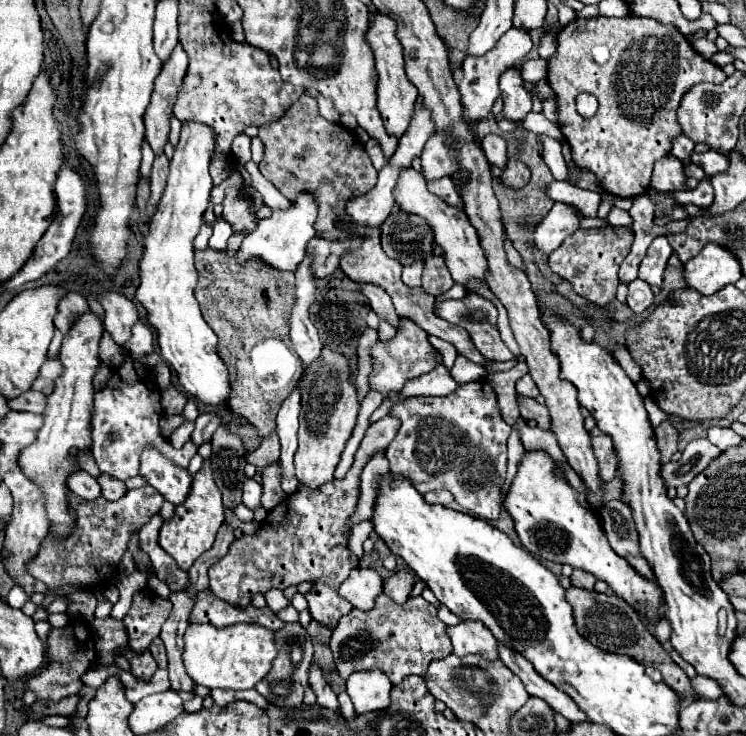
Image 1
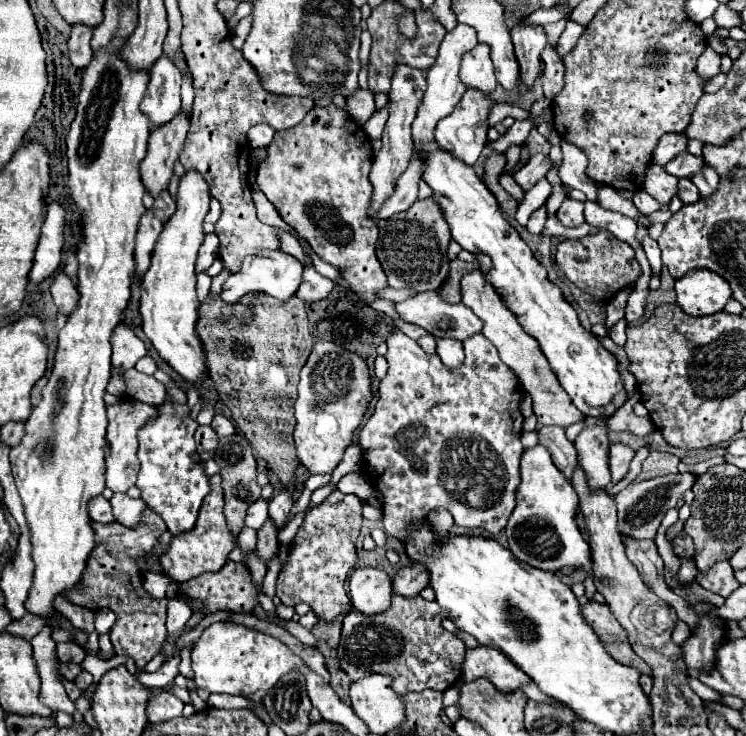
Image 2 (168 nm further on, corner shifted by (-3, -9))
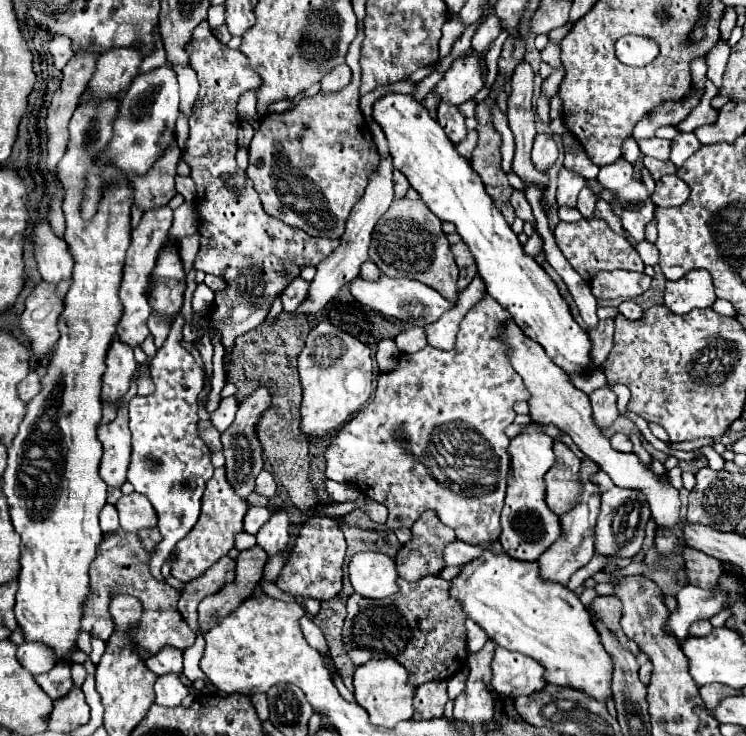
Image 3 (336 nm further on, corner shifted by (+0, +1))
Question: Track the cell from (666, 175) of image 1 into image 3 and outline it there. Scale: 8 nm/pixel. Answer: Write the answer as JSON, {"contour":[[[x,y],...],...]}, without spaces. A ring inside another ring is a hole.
{"contour":[[[649,156],[643,160],[643,164],[645,164],[645,168],[649,170],[649,174],[653,176],[655,182],[659,182],[667,174],[675,174],[677,172],[677,168],[673,166],[673,162],[661,162],[661,160],[649,158]]]}

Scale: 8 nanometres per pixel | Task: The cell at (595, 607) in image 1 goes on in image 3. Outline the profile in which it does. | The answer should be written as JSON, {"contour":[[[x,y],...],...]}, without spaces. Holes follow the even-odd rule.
{"contour":[[[597,596],[593,602],[591,602],[591,610],[593,610],[593,616],[597,620],[601,620],[609,630],[611,634],[619,640],[619,644],[623,648],[627,648],[631,654],[639,654],[639,648],[633,640],[625,638],[621,626],[619,626],[619,618],[621,618],[621,602],[617,602],[615,596]]]}

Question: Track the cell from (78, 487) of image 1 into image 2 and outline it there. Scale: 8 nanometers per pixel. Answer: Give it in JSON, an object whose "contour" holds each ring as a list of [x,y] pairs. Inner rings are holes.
{"contour":[[[96,496],[96,498],[90,502],[90,518],[92,518],[94,522],[100,522],[100,524],[110,524],[110,522],[114,522],[110,502],[108,502],[104,496]]]}

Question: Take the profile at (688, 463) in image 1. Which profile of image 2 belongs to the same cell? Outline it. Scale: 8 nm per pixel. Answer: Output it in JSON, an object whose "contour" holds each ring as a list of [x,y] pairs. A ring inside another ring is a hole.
{"contour":[[[692,472],[684,474],[668,474],[658,476],[644,482],[634,482],[628,488],[624,488],[614,500],[618,508],[618,532],[620,536],[632,536],[640,540],[652,540],[658,532],[658,526],[664,518],[664,514],[676,506],[678,496],[682,496],[688,488],[692,488],[696,476]]]}

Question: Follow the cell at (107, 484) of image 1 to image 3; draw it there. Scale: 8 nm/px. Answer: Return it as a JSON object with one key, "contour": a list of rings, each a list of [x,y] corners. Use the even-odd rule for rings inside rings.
{"contour":[[[123,494],[115,508],[119,512],[119,524],[127,532],[137,532],[157,524],[157,514],[153,514],[153,506],[143,494]]]}

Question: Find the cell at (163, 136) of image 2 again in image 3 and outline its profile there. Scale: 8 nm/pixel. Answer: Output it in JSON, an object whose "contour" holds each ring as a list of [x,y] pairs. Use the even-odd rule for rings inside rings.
{"contour":[[[173,138],[169,148],[145,174],[131,176],[131,182],[135,186],[135,206],[149,210],[167,204],[175,196],[175,168],[179,158],[181,150],[177,146],[177,138]]]}

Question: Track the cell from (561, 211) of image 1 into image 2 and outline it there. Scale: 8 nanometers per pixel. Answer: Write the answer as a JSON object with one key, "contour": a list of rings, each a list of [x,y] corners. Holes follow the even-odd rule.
{"contour":[[[566,198],[556,216],[564,226],[570,226],[570,228],[580,226],[580,224],[584,224],[584,204],[578,200]]]}

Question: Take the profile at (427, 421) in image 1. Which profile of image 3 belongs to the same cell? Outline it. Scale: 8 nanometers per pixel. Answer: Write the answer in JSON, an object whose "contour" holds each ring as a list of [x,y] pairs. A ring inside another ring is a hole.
{"contour":[[[485,296],[465,314],[453,350],[443,352],[427,346],[427,352],[401,354],[391,372],[379,374],[373,400],[337,432],[327,448],[325,476],[335,482],[357,484],[369,498],[387,506],[389,518],[385,526],[389,530],[411,528],[423,510],[431,508],[463,542],[481,544],[499,538],[499,514],[505,502],[511,466],[507,454],[511,440],[505,428],[517,416],[513,404],[517,400],[529,400],[523,380],[507,360],[505,346],[497,342],[497,322],[501,318],[511,316],[491,296]]]}

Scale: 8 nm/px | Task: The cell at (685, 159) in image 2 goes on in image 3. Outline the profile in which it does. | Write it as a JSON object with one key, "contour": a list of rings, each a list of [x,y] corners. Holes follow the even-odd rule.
{"contour":[[[647,138],[647,140],[641,140],[637,144],[639,144],[639,148],[645,156],[653,156],[653,158],[659,158],[663,162],[669,162],[669,152],[671,152],[671,142],[669,140]]]}

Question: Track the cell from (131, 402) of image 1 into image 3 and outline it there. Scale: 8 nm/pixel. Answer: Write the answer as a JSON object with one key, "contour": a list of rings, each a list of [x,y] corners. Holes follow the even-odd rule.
{"contour":[[[123,406],[113,422],[99,426],[99,440],[103,444],[99,476],[113,488],[119,488],[127,480],[127,468],[131,462],[131,434],[127,422],[127,408]]]}

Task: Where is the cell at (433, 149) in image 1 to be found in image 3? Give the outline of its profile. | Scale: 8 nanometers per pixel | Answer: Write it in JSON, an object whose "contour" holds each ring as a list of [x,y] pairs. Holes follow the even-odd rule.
{"contour":[[[441,102],[441,106],[437,108],[437,122],[441,124],[441,128],[445,130],[445,134],[453,144],[459,144],[467,136],[465,116],[461,114],[459,106]]]}

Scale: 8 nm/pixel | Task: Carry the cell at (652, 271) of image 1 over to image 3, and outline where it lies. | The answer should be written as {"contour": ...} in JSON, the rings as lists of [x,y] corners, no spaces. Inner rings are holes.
{"contour":[[[621,158],[613,166],[603,166],[597,180],[603,188],[617,192],[617,200],[611,206],[621,216],[625,230],[637,242],[645,240],[645,226],[653,220],[655,204],[647,196],[645,186],[633,178],[633,166]]]}

